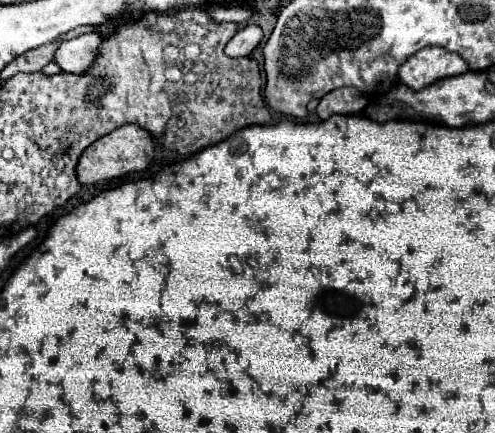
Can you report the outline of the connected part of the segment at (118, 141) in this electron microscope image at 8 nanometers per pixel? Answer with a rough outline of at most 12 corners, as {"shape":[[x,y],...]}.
{"shape":[[124,124],[80,156],[80,184],[146,170],[152,134]]}

